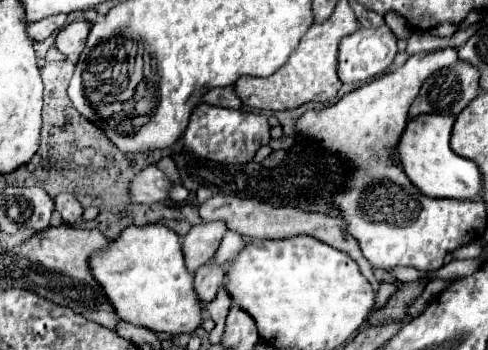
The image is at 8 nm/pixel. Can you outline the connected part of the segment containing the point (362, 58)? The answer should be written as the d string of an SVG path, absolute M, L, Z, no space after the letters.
M388 25L382 27L360 27L358 31L346 35L338 47L338 77L342 83L364 85L366 81L382 75L396 57L396 35Z

